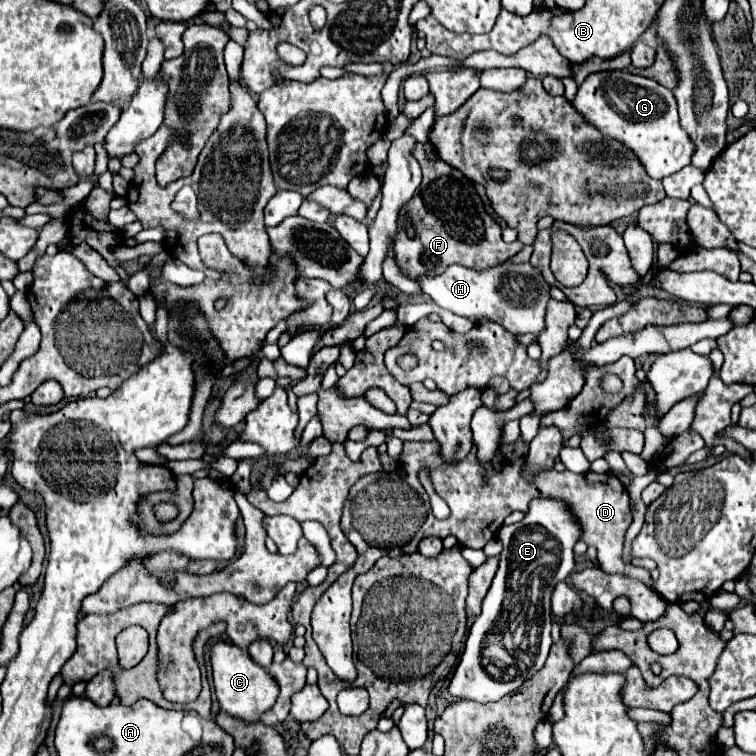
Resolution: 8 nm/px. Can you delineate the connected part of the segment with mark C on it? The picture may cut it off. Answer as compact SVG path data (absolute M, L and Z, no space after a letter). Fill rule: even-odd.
M259 639L249 645L249 653L239 649L237 645L231 643L215 643L211 649L211 667L213 667L213 685L215 685L215 695L219 701L219 707L223 713L237 717L245 723L257 723L261 721L263 713L269 711L275 701L277 701L277 685L273 685L273 679L265 671L273 663L273 647L269 641ZM251 657L253 663L251 661ZM261 665L261 667L259 667Z

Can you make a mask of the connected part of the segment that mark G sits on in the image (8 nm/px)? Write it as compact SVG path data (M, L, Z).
M627 69L591 73L579 85L573 107L601 135L625 145L639 159L645 173L653 179L665 179L667 175L677 173L677 169L689 165L693 143L677 125L679 115L675 95L657 81L635 75Z

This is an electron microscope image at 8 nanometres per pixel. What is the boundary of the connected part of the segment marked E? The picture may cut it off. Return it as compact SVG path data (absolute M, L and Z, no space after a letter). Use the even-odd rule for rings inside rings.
M533 499L525 519L503 525L497 539L503 543L497 575L483 601L481 615L471 625L465 651L447 687L449 695L477 703L503 699L545 663L551 647L551 593L575 567L573 545L579 539L579 525L563 501ZM489 633L503 635L507 651L483 649Z

